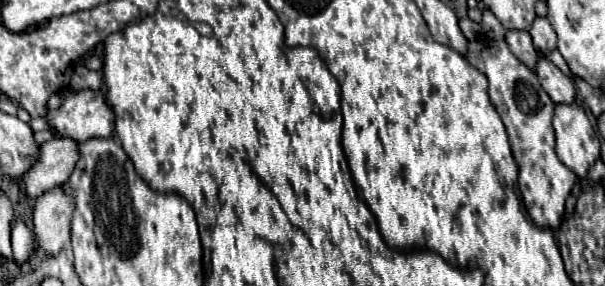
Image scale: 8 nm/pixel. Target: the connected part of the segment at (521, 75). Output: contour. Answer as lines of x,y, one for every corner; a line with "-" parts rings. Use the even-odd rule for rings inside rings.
505,40
471,42
467,46
465,58
489,80
489,98
507,128
511,152
519,168
517,186
531,220
537,228
557,228
561,224
565,200
577,176
555,154
555,136
551,124
555,110
553,100
541,88
537,74
511,54

